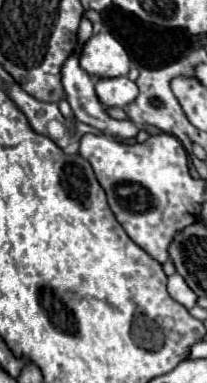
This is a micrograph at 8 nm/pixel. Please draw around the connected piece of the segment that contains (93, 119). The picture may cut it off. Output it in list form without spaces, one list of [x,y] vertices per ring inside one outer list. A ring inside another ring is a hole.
[[[70,55],[62,65],[62,85],[78,121],[92,125],[106,135],[118,135],[124,139],[136,137],[138,127],[132,121],[116,121],[104,113],[104,107],[94,91],[94,79],[80,69],[76,55]]]

